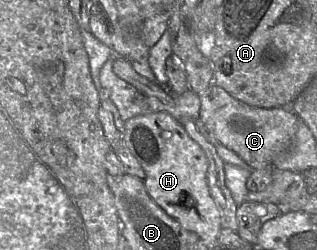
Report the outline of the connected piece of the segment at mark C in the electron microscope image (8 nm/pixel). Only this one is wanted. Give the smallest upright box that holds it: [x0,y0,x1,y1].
[198,83,299,169]

